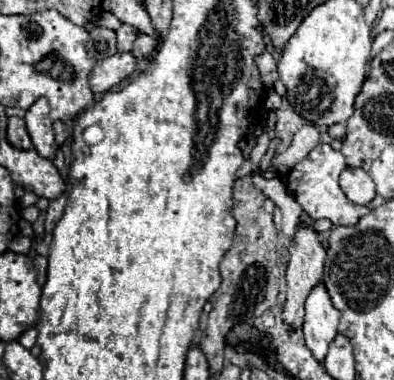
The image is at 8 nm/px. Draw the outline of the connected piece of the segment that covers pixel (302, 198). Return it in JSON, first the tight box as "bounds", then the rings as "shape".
{"bounds":[287,143,369,225],"shape":[[[319,143],[301,163],[297,163],[291,169],[291,173],[287,177],[287,189],[301,203],[303,211],[307,211],[311,219],[327,217],[333,221],[333,225],[355,225],[355,221],[359,221],[359,217],[369,213],[369,207],[351,203],[345,197],[345,193],[341,191],[339,175],[345,167],[347,167],[345,157],[339,151],[333,151],[331,145]]]}

